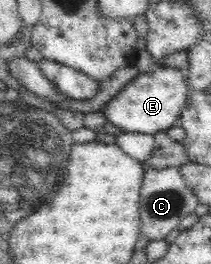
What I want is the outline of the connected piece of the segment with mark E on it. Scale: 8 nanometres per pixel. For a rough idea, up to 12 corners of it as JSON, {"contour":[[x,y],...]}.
{"contour":[[183,66],[138,73],[102,109],[121,131],[154,135],[187,104]]}

